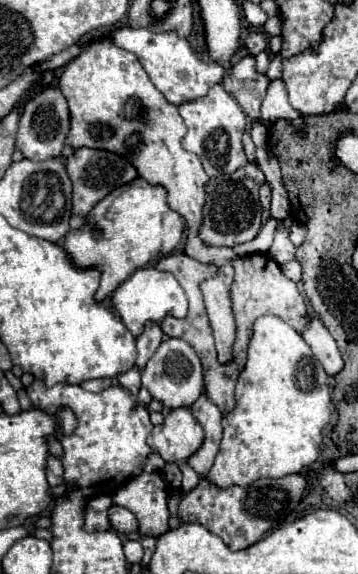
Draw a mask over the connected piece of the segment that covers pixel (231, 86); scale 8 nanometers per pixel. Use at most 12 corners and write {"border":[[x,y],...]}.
{"border":[[253,56],[239,60],[223,78],[251,120],[259,118],[269,76]]}

